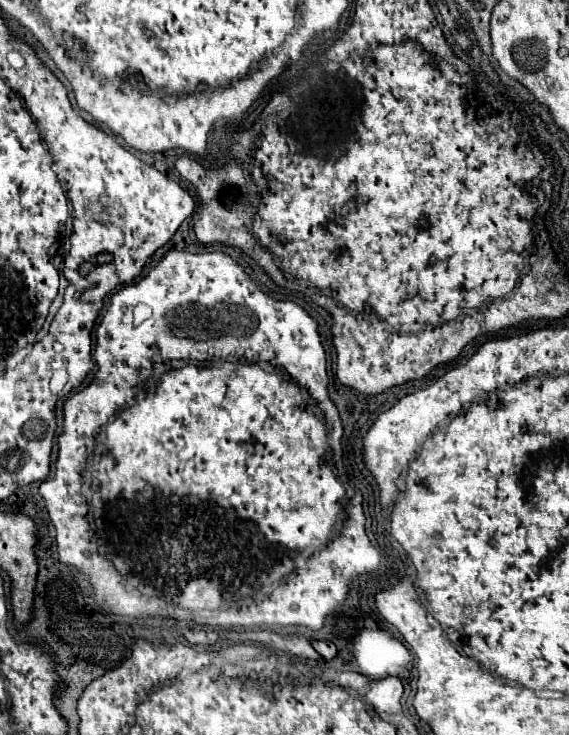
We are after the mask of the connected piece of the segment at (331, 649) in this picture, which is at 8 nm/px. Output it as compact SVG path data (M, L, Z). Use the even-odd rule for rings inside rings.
M310 641L312 643L312 647L326 659L326 661L332 661L334 657L336 657L336 647L334 647L334 643L330 643L330 641Z

